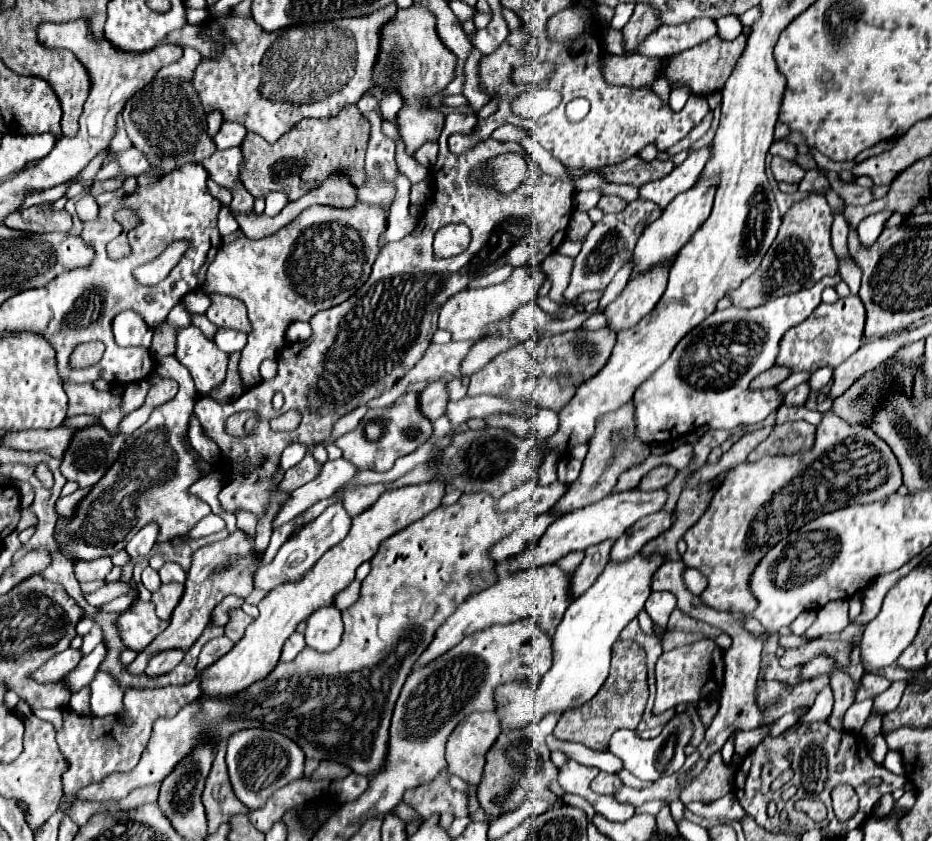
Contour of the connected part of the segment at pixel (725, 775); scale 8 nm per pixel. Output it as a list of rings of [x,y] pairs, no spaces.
[[[713,753],[707,761],[707,767],[691,779],[691,783],[681,789],[679,799],[683,803],[705,801],[705,799],[721,799],[733,789],[733,769],[723,765],[721,753]]]

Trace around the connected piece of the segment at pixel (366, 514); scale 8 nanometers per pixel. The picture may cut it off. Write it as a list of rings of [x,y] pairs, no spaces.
[[[439,481],[431,483],[419,483],[419,485],[407,485],[401,489],[389,489],[385,491],[379,501],[363,511],[359,517],[353,519],[349,535],[333,549],[329,549],[313,567],[305,573],[303,579],[293,583],[283,583],[275,589],[271,589],[265,599],[257,605],[259,617],[245,629],[245,637],[217,663],[207,667],[201,673],[201,689],[205,697],[221,697],[221,695],[233,695],[241,689],[247,689],[253,681],[259,681],[271,673],[271,669],[277,665],[281,647],[285,639],[295,631],[295,627],[305,621],[315,609],[323,605],[331,605],[335,595],[343,591],[353,579],[355,571],[361,563],[371,561],[371,557],[377,553],[379,543],[397,531],[405,529],[413,521],[425,517],[429,511],[441,505],[441,499],[445,495],[443,485]]]

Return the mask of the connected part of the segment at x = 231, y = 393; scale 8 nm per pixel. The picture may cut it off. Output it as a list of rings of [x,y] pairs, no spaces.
[[[233,353],[229,357],[229,369],[227,369],[227,379],[225,383],[219,387],[219,397],[215,397],[217,401],[229,401],[229,399],[237,399],[243,393],[243,379],[239,377],[239,353]]]

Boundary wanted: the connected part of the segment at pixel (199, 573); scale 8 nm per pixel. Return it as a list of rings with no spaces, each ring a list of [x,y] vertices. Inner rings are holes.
[[[235,529],[229,537],[195,551],[191,557],[191,569],[187,571],[187,579],[183,583],[185,585],[183,597],[179,599],[179,605],[171,613],[169,627],[145,651],[137,655],[137,659],[129,665],[131,673],[145,673],[149,657],[155,651],[189,649],[203,633],[203,629],[209,625],[207,619],[223,597],[227,595],[247,597],[253,591],[253,573],[259,569],[259,565],[261,563],[259,563],[259,553],[255,551],[255,537],[249,537],[241,529]]]

